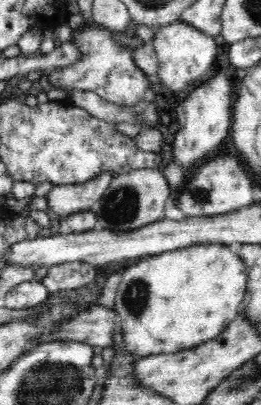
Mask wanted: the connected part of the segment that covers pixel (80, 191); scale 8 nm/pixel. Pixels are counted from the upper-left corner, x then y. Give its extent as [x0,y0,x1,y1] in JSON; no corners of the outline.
[46,172,114,233]

